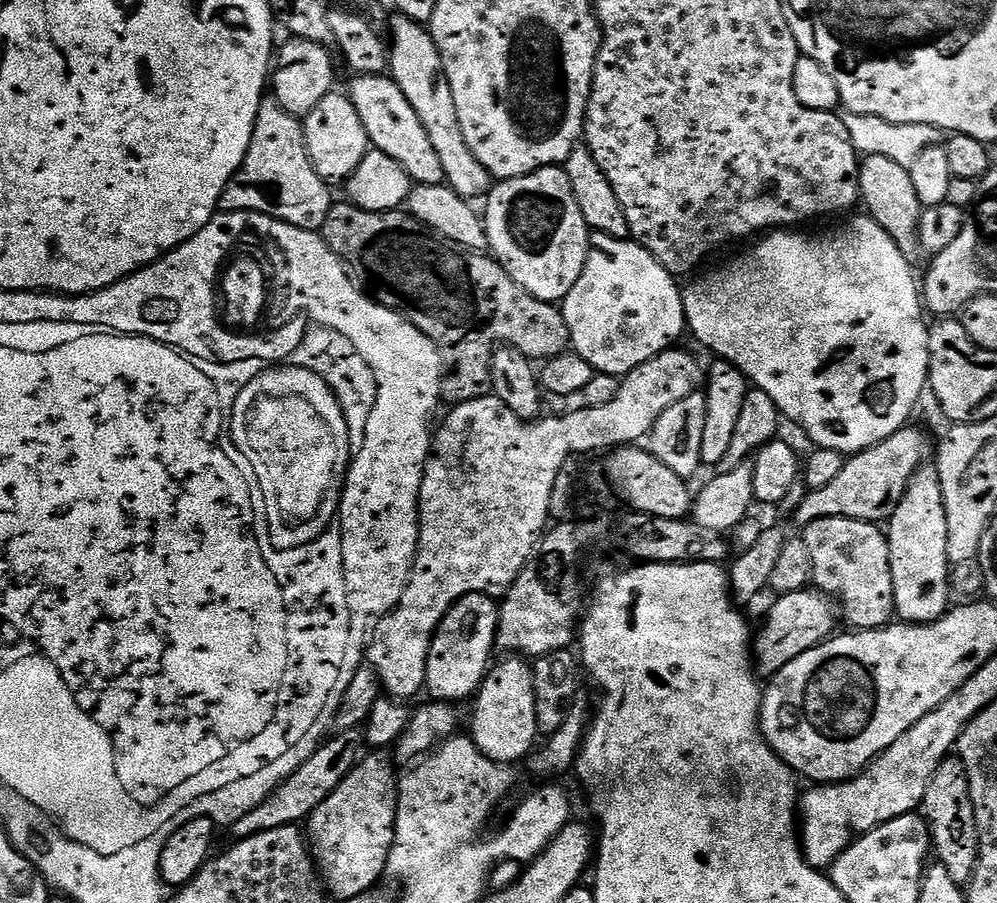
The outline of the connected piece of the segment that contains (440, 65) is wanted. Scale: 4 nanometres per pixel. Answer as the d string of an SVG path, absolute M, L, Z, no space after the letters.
M396 14L392 20L392 40L390 39L390 75L395 80L398 87L402 90L402 94L406 94L406 102L410 102L410 106L414 106L414 114L418 114L418 122L422 122L423 128L426 130L427 136L430 138L430 146L434 146L434 150L438 150L438 159L442 162L442 170L448 187L453 188L460 196L465 198L473 198L472 196L483 197L490 188L490 177L486 166L482 166L478 162L478 158L474 158L474 154L470 154L470 146L466 146L466 138L462 138L462 125L458 123L458 110L454 106L454 94L450 94L450 82L444 73L444 63L438 54L438 46L434 42L431 31L423 24L416 24L410 18Z

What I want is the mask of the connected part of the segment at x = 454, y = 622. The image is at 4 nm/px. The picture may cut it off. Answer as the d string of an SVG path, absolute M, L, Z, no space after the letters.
M482 594L463 596L444 615L432 639L426 662L426 692L436 702L457 702L475 697L488 675L492 652L496 648L496 627L500 621L497 601Z

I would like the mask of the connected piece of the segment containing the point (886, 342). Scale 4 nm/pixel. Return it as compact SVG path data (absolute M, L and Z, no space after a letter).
M861 214L861 216L853 215L851 218L853 220L848 220L845 222L841 228L836 228L833 232L820 232L817 236L807 236L804 230L772 230L767 233L763 238L757 239L756 244L753 246L749 252L744 252L741 256L736 256L733 258L729 264L724 264L721 268L716 268L713 272L708 272L705 274L701 280L696 280L693 282L689 288L685 287L683 289L682 295L684 298L684 318L686 321L686 328L689 333L693 332L696 335L696 340L700 344L705 344L708 348L713 348L717 353L715 354L719 359L728 361L736 367L737 370L743 372L745 376L748 377L749 381L755 387L760 388L766 394L770 394L770 398L774 398L774 402L780 408L781 413L785 417L788 416L809 436L813 441L811 442L817 448L829 448L830 450L838 450L839 452L845 454L855 454L866 450L867 448L872 448L878 442L882 442L886 438L890 438L890 434L897 432L899 428L905 427L909 423L908 420L912 416L912 411L916 408L916 403L920 400L920 395L926 392L929 387L928 382L928 363L930 362L930 350L928 349L928 330L929 325L924 324L924 316L926 317L925 309L922 307L922 292L918 287L918 276L912 273L912 268L910 265L909 257L902 254L902 250L898 250L898 246L890 238L890 234L886 234L886 230L882 230L882 226L878 226L878 222L874 222L872 217L867 214Z

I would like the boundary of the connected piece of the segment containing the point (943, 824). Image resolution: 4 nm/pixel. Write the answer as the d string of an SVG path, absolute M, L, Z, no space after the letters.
M959 758L943 760L934 770L928 789L924 795L922 815L932 830L932 846L935 859L944 867L946 874L961 886L967 886L978 866L980 835L974 814L974 802L970 794L970 782Z

